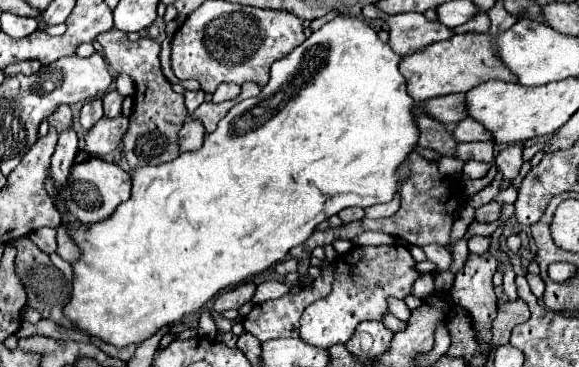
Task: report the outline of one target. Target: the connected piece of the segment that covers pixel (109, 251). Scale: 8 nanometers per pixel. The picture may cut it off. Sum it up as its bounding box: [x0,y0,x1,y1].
[64,16,420,348]

